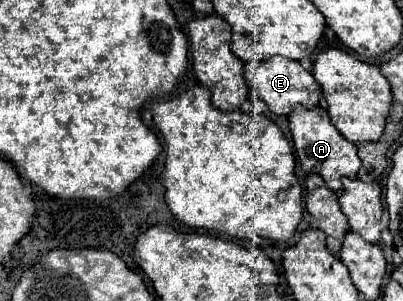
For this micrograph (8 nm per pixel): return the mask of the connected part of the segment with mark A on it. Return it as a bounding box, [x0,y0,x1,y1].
[289,106,361,190]

